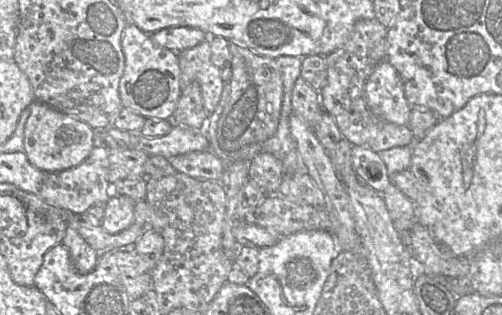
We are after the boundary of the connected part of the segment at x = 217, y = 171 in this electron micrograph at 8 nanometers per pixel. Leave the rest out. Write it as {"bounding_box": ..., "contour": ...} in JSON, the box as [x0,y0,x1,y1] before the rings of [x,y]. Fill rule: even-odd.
{"bounding_box":[168,149,225,181],"contour":[[[209,149],[178,155],[168,159],[178,173],[200,180],[220,181],[225,164]]]}

